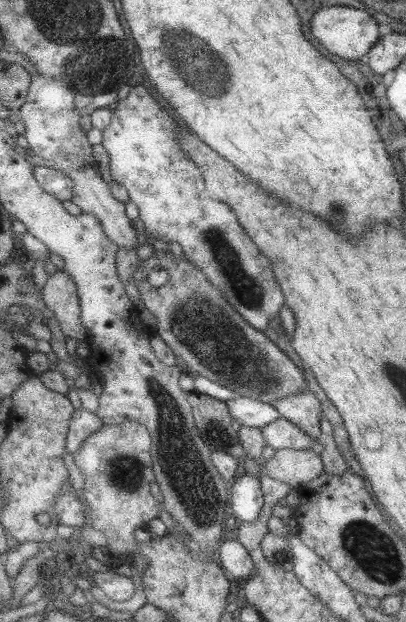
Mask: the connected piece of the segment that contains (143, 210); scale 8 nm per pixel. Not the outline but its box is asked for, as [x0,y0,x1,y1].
[101,86,284,331]

